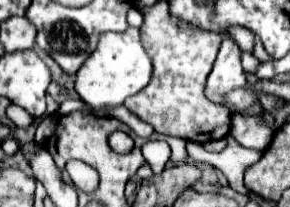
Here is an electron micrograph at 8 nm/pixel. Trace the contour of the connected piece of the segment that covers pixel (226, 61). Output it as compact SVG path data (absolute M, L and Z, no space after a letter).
M228 34L228 38L222 38L218 58L204 86L204 94L210 102L226 106L230 112L234 112L234 106L228 106L226 102L226 94L242 88L244 84L246 84L246 74L240 64L240 48Z

